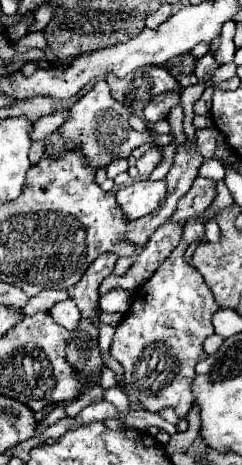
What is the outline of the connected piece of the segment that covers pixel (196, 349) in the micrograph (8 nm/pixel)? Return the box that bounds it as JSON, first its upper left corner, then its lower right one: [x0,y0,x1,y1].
[111,222,219,418]

